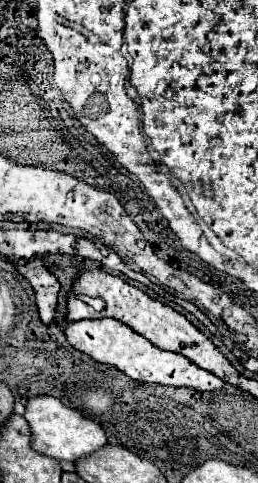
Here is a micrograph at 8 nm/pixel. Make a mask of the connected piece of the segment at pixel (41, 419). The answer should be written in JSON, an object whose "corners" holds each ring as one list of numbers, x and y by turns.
{"corners":[[35,396,25,406,25,420,31,430,31,448,35,448,39,454,45,454,55,460,77,460,81,456,87,456,95,450,99,450,103,444,107,444,105,432,99,426,99,422,85,418,79,410,71,410,61,400,53,396]]}

